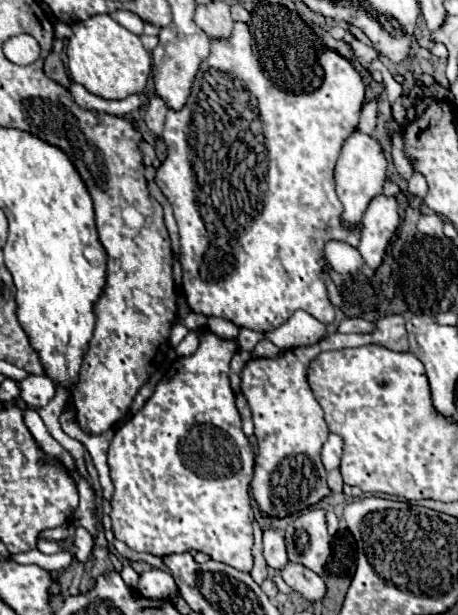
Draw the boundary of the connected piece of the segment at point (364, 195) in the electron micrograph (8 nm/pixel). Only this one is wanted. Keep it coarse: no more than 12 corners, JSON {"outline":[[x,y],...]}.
{"outline":[[356,130],[336,164],[344,228],[360,224],[382,192],[386,158]]}

